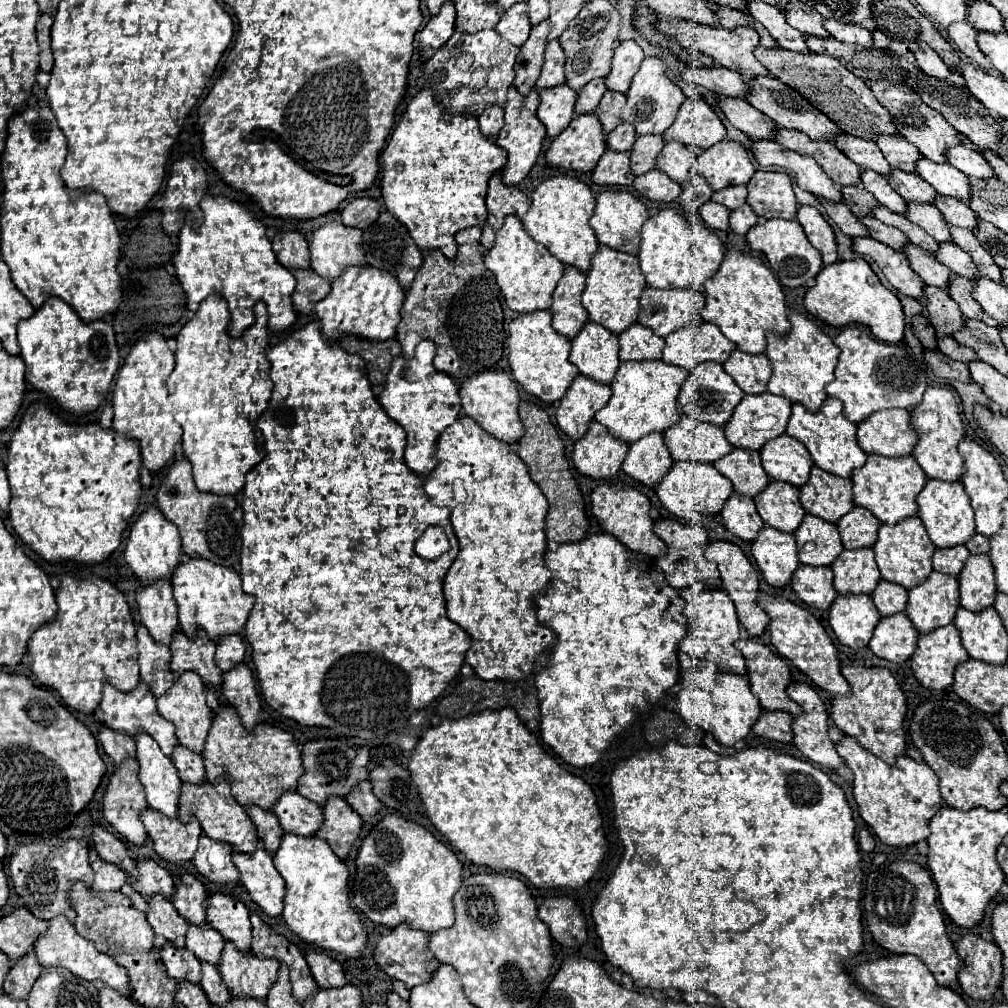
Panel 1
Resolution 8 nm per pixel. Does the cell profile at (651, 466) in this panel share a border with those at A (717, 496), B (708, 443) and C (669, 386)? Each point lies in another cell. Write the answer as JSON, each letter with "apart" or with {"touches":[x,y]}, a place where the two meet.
{"A":{"touches":[665,474]},"B":{"touches":[667,447]},"C":{"touches":[646,435]}}

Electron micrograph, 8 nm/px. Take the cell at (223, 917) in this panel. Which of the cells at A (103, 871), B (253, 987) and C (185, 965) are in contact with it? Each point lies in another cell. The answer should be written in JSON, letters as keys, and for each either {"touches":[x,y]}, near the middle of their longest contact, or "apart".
{"A":"apart","B":{"touches":[237,947]},"C":"apart"}

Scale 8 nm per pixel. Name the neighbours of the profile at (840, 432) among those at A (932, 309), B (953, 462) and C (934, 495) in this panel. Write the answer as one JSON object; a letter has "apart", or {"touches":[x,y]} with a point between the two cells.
{"A":"apart","B":"apart","C":"apart"}

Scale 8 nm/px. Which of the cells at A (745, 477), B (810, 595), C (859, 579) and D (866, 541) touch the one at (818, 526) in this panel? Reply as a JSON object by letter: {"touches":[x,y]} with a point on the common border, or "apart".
{"A":"apart","B":{"touches":[814,565]},"C":{"touches":[837,556]},"D":{"touches":[840,536]}}

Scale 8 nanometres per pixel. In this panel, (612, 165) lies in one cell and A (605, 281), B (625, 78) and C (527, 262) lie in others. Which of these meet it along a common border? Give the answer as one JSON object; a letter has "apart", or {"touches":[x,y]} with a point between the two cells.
{"A":"apart","B":"apart","C":"apart"}

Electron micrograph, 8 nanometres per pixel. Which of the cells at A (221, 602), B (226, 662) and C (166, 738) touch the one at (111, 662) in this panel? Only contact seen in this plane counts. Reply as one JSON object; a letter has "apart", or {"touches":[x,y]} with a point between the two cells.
{"A":"apart","B":"apart","C":{"touches":[116,687]}}

